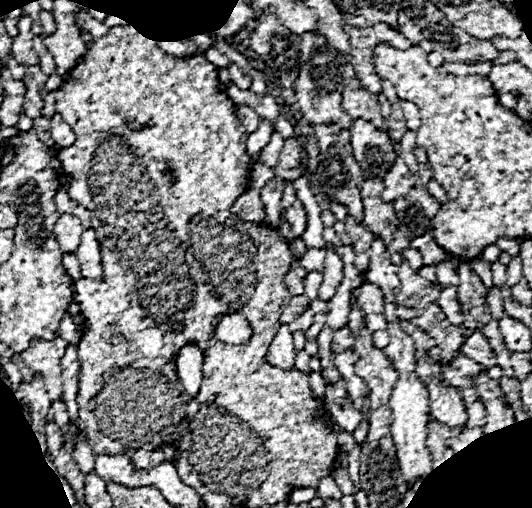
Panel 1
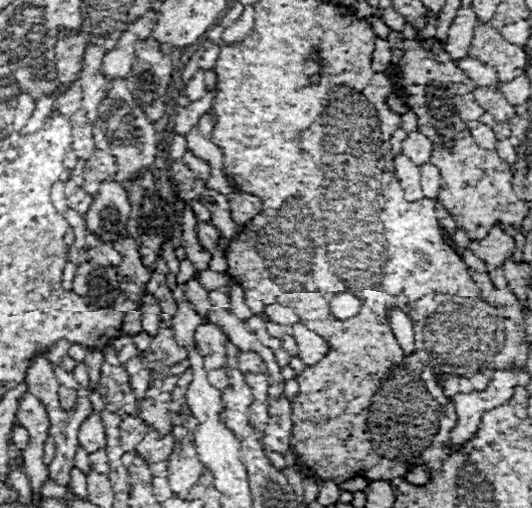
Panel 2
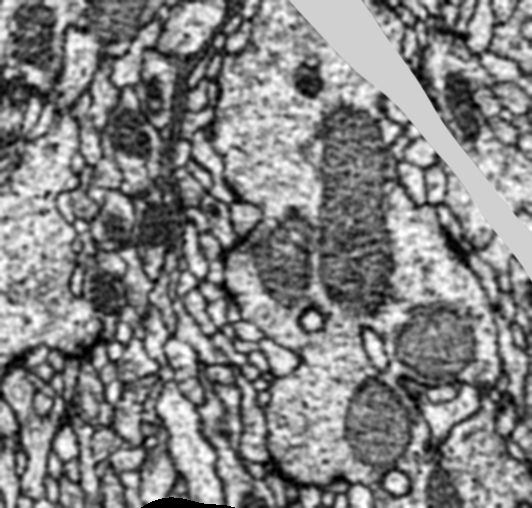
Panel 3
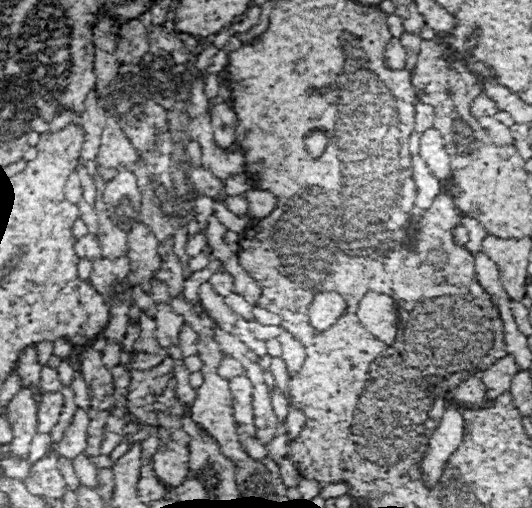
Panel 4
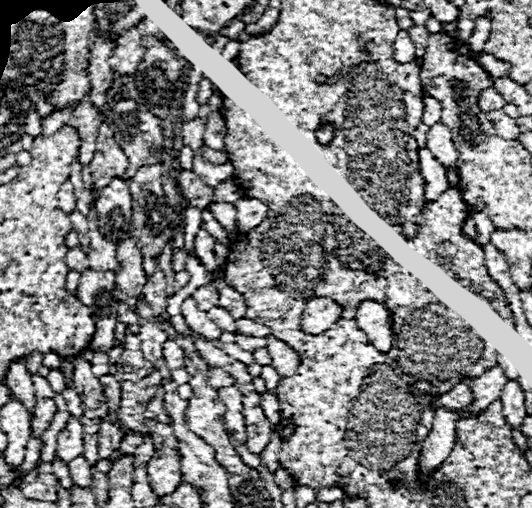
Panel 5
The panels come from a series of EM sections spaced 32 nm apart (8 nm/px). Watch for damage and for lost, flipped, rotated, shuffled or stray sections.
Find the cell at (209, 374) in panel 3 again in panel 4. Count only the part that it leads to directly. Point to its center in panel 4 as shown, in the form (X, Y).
(229, 368)

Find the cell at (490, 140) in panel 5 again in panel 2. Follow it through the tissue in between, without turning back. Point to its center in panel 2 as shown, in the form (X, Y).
(475, 185)

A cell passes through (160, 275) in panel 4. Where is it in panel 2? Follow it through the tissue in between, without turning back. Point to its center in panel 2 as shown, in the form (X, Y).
(157, 286)

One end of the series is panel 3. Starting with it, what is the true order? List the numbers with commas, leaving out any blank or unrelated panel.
3, 2, 1, 5, 4

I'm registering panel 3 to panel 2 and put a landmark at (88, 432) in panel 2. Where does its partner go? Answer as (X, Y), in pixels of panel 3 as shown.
(61, 442)

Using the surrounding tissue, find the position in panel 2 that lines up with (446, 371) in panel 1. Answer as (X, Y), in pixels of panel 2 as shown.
(170, 436)

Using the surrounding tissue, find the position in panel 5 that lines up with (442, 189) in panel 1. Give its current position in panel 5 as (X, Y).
(67, 284)

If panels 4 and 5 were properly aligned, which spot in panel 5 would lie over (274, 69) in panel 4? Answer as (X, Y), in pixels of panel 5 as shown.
(283, 61)

